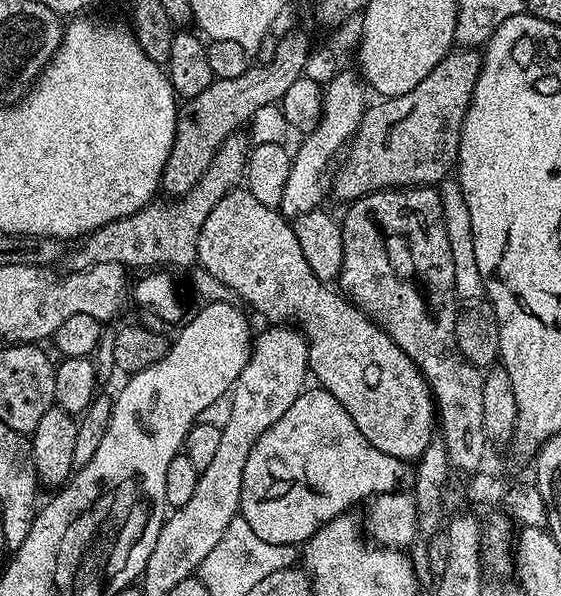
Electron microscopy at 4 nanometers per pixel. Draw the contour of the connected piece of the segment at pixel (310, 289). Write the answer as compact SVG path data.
M247 189L226 193L226 197L214 205L210 217L206 217L206 225L202 225L196 258L199 266L214 273L214 277L218 277L218 281L222 281L235 298L237 295L258 314L265 315L269 324L284 325L289 321L298 324L308 341L311 378L317 379L320 382L317 384L331 393L346 413L350 413L354 425L358 425L358 433L362 433L374 449L382 449L382 453L395 459L419 460L421 453L433 441L432 430L436 431L438 427L438 408L428 380L416 368L414 360L360 308L355 307L339 290L331 291L325 280L314 277L310 265L306 265L306 256L298 245L292 223L277 208L262 205Z

